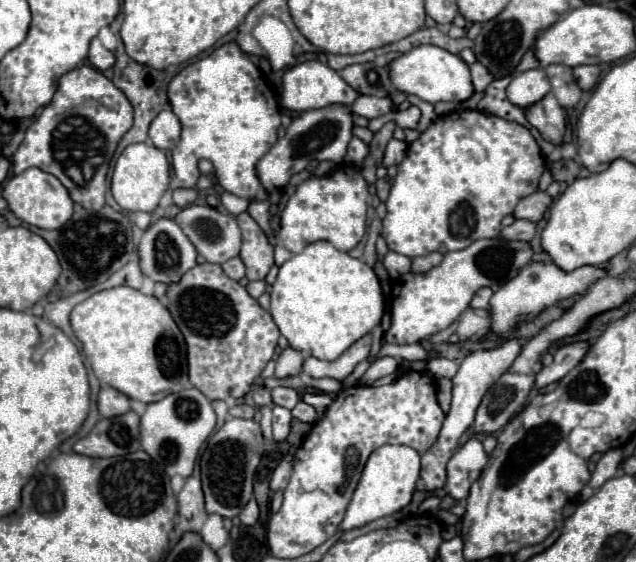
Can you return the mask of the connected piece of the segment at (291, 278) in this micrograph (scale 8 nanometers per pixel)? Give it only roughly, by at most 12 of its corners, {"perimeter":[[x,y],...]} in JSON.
{"perimeter":[[314,241],[280,265],[270,315],[336,359],[384,315],[362,259]]}

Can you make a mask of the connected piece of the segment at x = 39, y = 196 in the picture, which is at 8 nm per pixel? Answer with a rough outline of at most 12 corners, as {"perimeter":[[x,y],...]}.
{"perimeter":[[38,167],[4,183],[10,209],[28,225],[58,229],[74,201]]}

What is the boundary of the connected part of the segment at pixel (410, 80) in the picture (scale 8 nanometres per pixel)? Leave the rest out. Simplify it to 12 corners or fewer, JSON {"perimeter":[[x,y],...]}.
{"perimeter":[[420,45],[390,65],[402,93],[428,103],[474,93],[460,55]]}

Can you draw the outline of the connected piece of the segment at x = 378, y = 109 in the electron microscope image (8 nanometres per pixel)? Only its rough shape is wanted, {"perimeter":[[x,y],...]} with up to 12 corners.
{"perimeter":[[360,95],[352,105],[356,115],[380,117],[392,109],[390,97]]}

